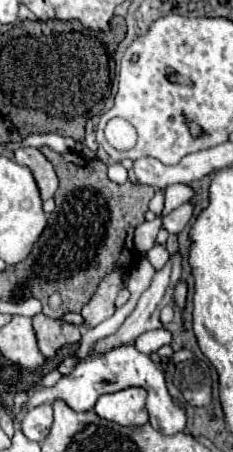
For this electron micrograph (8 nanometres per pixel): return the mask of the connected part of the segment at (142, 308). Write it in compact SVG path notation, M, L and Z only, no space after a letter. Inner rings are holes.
M174 253L174 255L170 255L168 263L166 263L160 271L156 271L156 275L154 275L152 281L150 281L150 287L142 293L142 297L138 299L136 309L128 315L128 319L122 323L122 327L120 327L114 335L108 335L108 337L96 341L96 343L92 345L92 349L88 351L88 355L90 355L90 353L106 353L106 349L114 349L114 345L134 345L136 339L138 339L142 333L152 331L152 329L160 329L160 327L162 327L160 321L158 321L160 309L162 309L164 305L170 305L170 303L172 303L172 291L174 291L174 285L178 283L178 279L180 279L180 273L182 273L182 255L180 255L180 253Z

